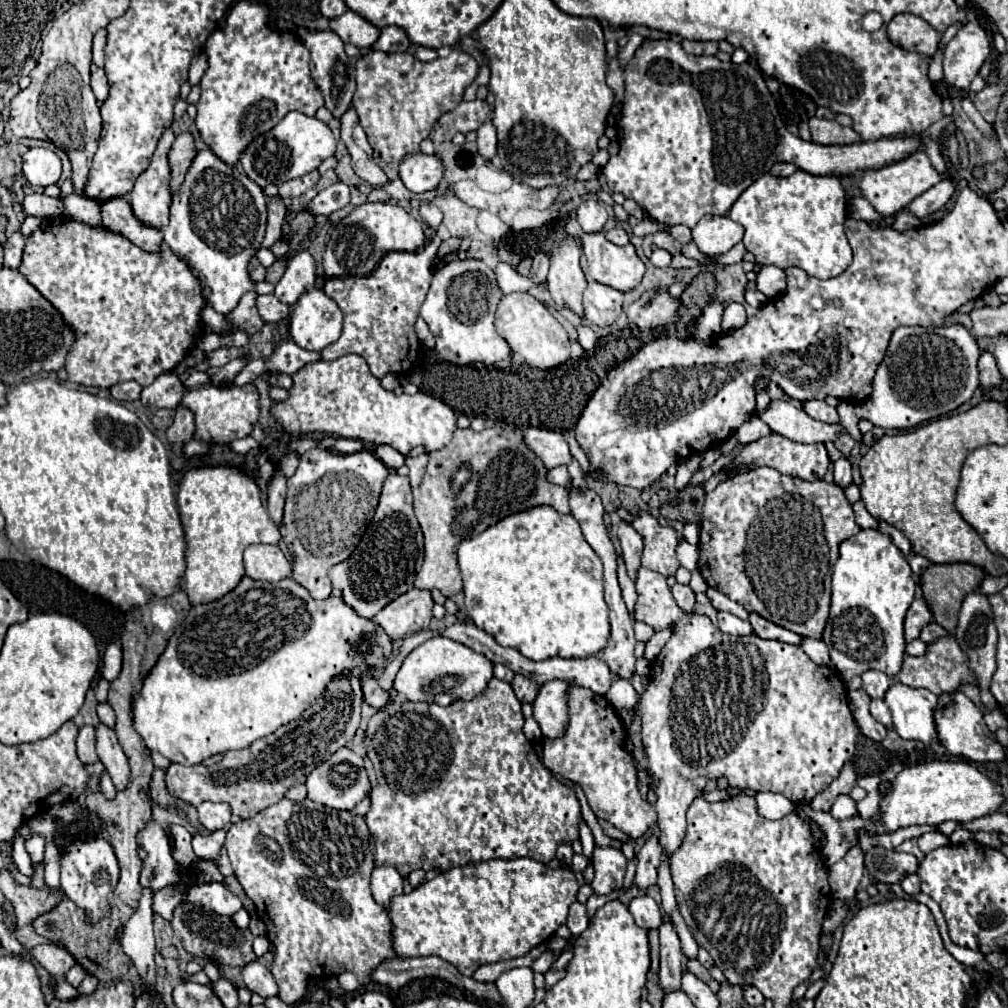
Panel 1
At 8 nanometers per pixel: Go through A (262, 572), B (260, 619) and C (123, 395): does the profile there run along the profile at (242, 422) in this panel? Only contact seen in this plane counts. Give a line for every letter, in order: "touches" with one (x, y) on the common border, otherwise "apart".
A: apart
B: apart
C: apart

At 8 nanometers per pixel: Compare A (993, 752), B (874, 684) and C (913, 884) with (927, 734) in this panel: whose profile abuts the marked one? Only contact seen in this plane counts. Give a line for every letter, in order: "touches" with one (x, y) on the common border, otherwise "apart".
A: touches (934, 721)
B: touches (886, 689)
C: apart

